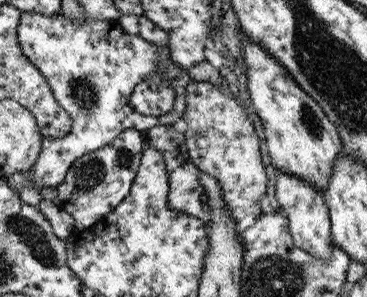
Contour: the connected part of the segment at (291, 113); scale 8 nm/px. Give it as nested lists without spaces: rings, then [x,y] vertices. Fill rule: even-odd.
[[[237,27],[241,51],[248,64],[248,92],[255,111],[261,118],[271,162],[277,170],[314,184],[318,190],[326,190],[335,161],[342,152],[342,140],[335,125],[327,118],[323,108],[315,102],[261,45],[253,43],[242,29]]]

